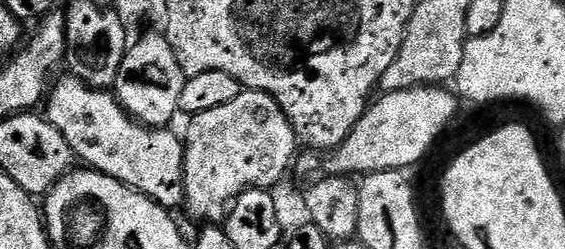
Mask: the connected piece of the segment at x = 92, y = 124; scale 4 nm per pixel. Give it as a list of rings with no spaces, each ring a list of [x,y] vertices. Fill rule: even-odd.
[[[66,74],[60,80],[49,89],[44,116],[64,134],[75,157],[95,172],[108,174],[143,192],[167,210],[174,210],[177,204],[179,207],[184,200],[182,183],[186,167],[186,153],[179,133],[177,136],[170,132],[169,127],[148,128],[139,124],[126,113],[113,91],[89,88],[73,74]]]

